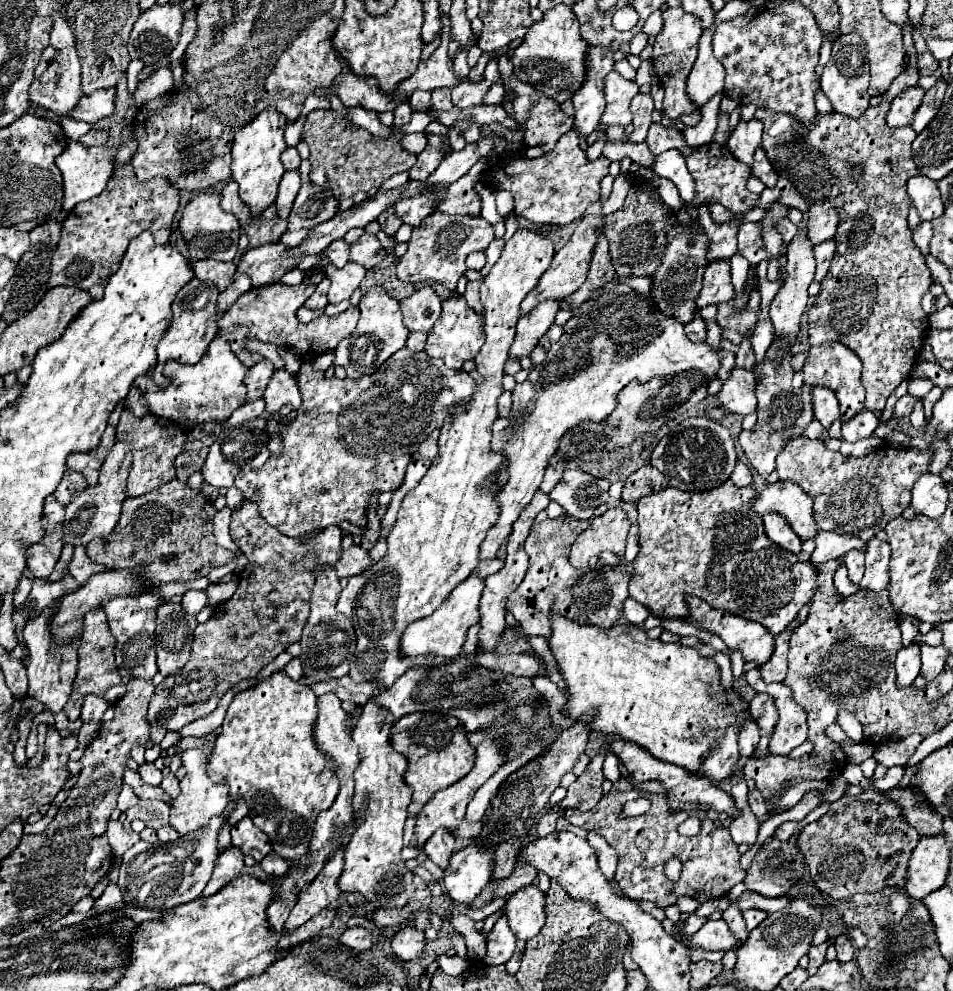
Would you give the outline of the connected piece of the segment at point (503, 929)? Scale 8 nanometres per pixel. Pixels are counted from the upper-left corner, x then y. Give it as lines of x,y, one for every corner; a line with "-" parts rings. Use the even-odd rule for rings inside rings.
501,916
493,930
487,934
487,956
485,956
485,964
505,964
513,952
515,952
515,934
511,932
509,924
507,924
507,918

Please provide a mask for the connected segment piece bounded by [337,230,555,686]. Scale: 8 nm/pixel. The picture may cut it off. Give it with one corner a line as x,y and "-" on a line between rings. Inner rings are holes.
517,230
513,238
505,244
503,254
497,260
497,264
491,268
491,272
481,284
481,304
485,308
485,314
483,314
485,316
485,326
483,326
485,344
479,350
479,354
473,358
473,362
477,366
477,372
483,376
483,382
477,384
475,396
471,396
467,404
459,404
459,408
455,408
455,416
447,420
447,428
441,428
441,436
437,442
439,452
433,458
431,468
421,478
421,482
413,490
409,490
407,496
403,498
399,514
397,514
397,522
387,538
389,548
387,548
385,558
377,566
361,572
359,576
349,578
349,584
341,592
339,602
337,602
337,610
355,624
355,632
357,632
357,650
355,650
355,658
351,662
351,672
349,672
349,676
355,682
369,680
375,676
385,686
391,686
393,680
397,680
397,676
401,676
409,668
431,664
433,662
431,656
415,656
415,658
401,656
399,638
403,630
411,622
429,616
451,594
451,590
457,584
461,584
475,568
479,576
483,578
503,568
501,559
482,560
479,556
479,544
485,540
487,528
495,524
495,516
499,516
499,504
495,504
495,496
499,494
499,488
507,484
507,460
503,460
503,456
499,454
493,454
491,450
491,436
493,436
491,426
499,418
497,398
503,392
503,366
509,358
509,348
515,338
515,324
521,318
521,312
519,312
521,302
539,284
539,276
543,276
543,272
551,266
553,256
555,256
555,250
549,238
529,232
529,230

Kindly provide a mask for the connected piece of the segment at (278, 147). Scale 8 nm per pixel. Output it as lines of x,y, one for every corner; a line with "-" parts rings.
265,108
255,120
251,120
247,126
243,126
239,132
235,132
233,140
233,180
239,184
239,196
241,200
251,208
253,216
259,216
267,206
275,202
279,180
283,178
283,164
281,154
285,152
285,126
287,118
277,108

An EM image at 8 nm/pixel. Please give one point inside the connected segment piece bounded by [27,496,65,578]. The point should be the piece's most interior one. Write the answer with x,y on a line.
42,558

